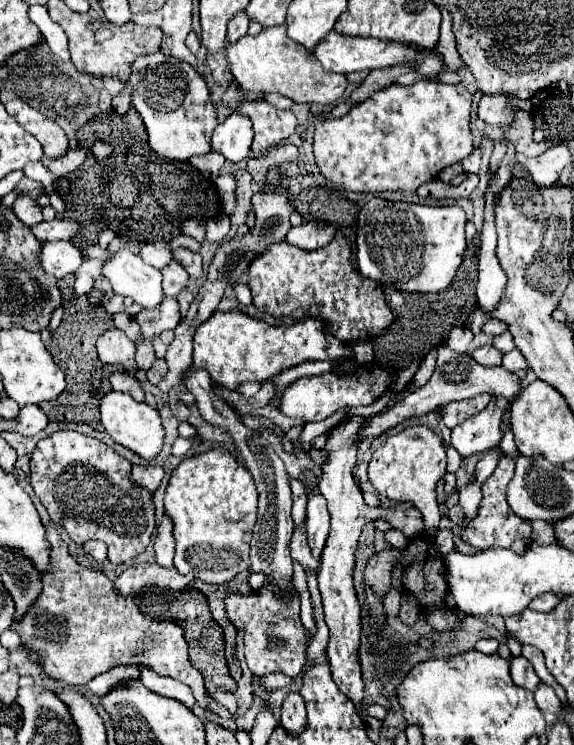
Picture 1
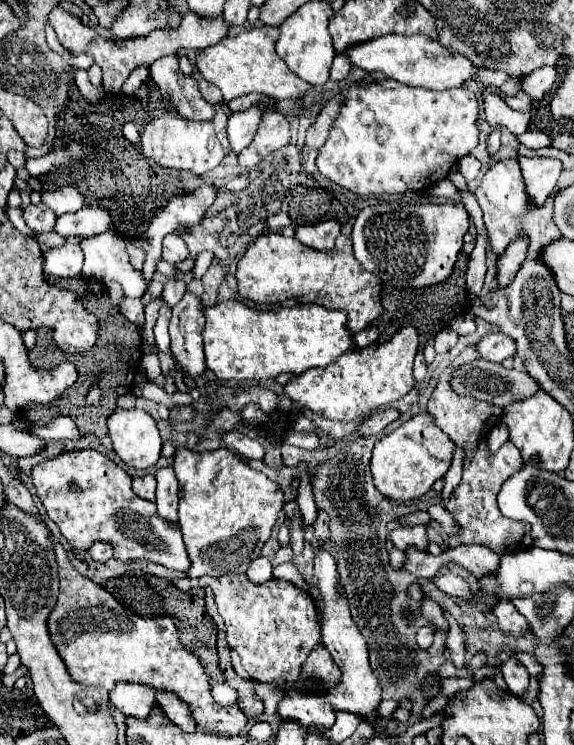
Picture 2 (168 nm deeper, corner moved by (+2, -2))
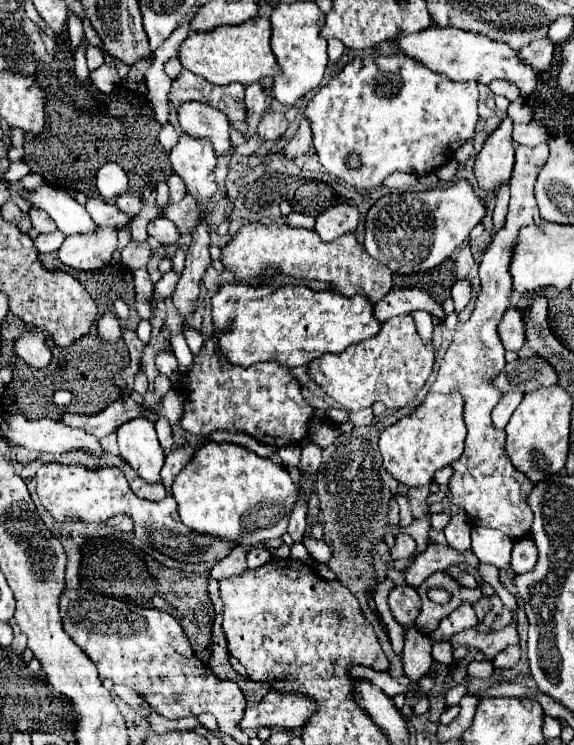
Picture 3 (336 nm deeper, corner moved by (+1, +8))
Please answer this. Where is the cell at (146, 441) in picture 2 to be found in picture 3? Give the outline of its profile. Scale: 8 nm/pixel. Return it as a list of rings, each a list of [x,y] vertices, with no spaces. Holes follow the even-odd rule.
[[[135,418],[117,428],[117,442],[121,456],[147,482],[159,480],[163,466],[163,448],[157,440],[155,424],[147,418]]]

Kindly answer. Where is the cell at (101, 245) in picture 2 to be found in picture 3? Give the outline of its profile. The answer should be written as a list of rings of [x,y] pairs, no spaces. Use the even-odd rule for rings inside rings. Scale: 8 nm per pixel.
[[[45,184],[33,192],[29,192],[27,202],[31,206],[39,206],[47,210],[47,214],[55,220],[57,228],[69,236],[69,234],[81,234],[81,232],[93,232],[97,224],[87,216],[87,210],[77,204],[69,194]]]

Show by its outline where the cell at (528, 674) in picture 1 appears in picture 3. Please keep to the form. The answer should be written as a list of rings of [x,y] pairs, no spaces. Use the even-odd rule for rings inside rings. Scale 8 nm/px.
[[[509,646],[503,652],[499,652],[493,660],[497,668],[513,668],[519,662],[519,646]]]

